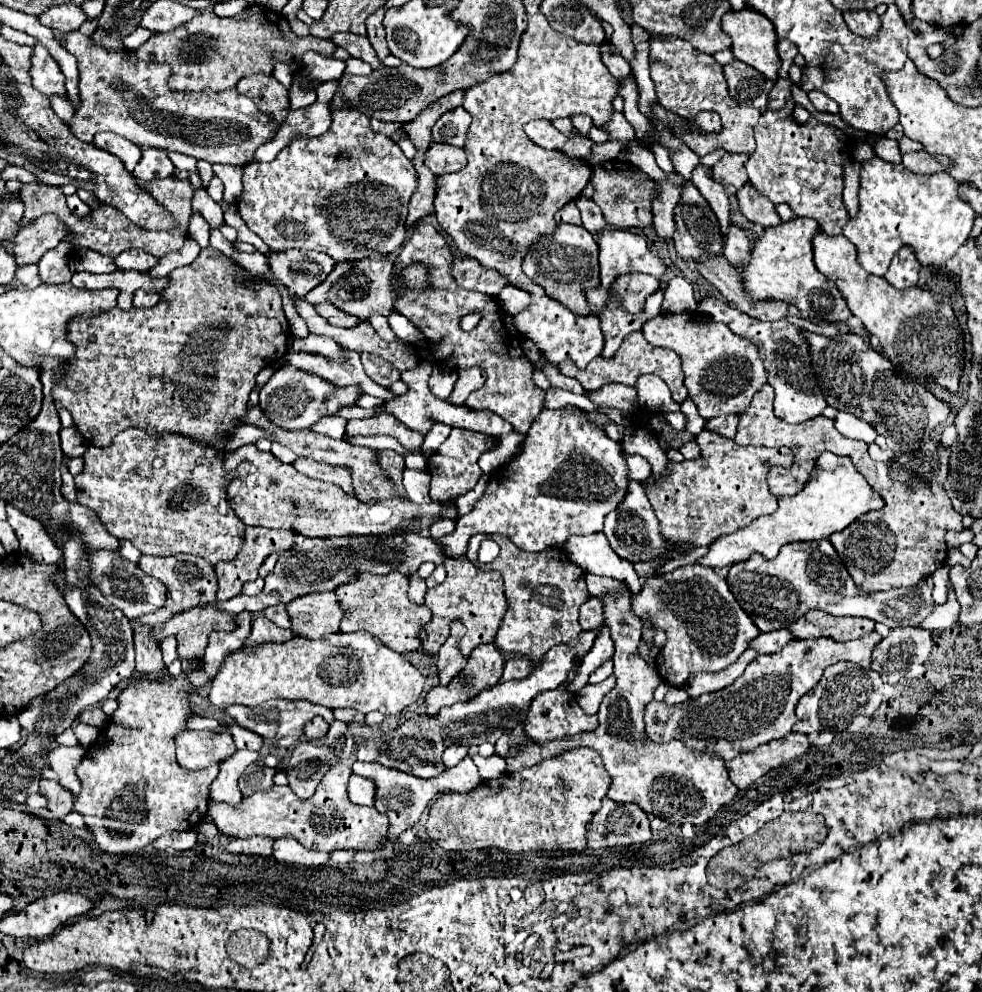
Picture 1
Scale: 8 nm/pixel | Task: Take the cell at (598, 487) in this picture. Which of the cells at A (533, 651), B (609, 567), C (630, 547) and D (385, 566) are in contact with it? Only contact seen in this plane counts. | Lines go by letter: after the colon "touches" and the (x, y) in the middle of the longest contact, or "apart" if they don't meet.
A: touches (510, 540)
B: touches (580, 534)
C: touches (615, 506)
D: touches (442, 546)

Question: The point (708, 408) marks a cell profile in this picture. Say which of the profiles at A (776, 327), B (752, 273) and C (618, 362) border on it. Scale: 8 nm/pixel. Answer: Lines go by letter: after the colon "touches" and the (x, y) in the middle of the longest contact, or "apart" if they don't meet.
A: touches (739, 336)
B: apart
C: touches (674, 352)

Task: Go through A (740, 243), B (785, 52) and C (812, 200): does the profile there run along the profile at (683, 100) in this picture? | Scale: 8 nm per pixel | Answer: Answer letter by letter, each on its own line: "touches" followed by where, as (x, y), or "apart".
A: apart
B: apart
C: touches (753, 134)

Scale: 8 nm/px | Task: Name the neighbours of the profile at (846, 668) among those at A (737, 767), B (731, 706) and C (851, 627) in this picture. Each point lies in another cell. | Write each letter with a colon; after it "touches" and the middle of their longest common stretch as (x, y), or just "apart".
A: touches (800, 732)
B: touches (818, 682)
C: apart

